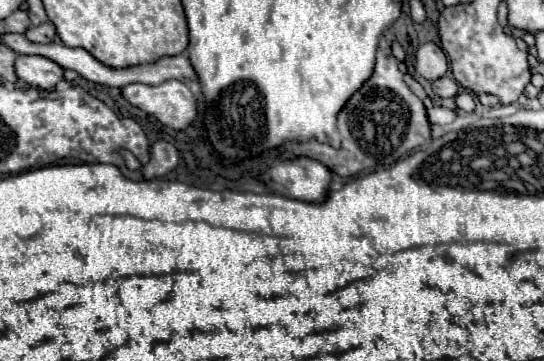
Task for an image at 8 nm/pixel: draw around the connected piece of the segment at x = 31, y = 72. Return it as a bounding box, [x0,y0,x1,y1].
[16,56,64,90]

